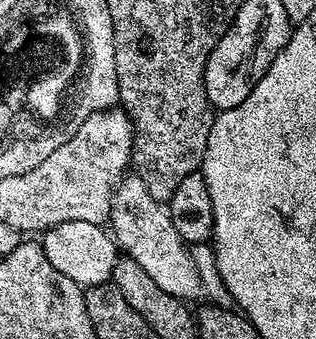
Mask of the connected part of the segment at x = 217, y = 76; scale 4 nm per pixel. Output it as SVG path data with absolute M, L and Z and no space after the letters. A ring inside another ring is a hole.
M235 23L230 26L207 59L204 71L204 87L208 91L211 106L218 111L240 107L240 103L248 99L252 87L256 87L259 77L265 75L279 48L279 42L274 41L266 41L261 45L257 35L250 33L246 25Z

